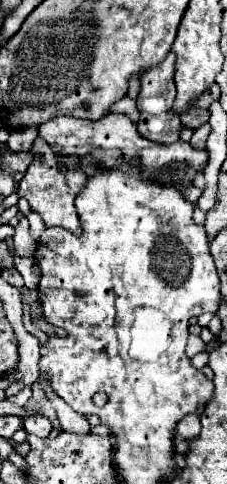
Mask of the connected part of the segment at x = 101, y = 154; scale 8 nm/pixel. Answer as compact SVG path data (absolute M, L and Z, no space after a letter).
M109 113L99 121L77 119L69 115L59 115L39 125L39 139L47 141L51 149L59 155L77 155L77 169L87 177L97 175L97 171L119 169L129 173L137 169L139 177L149 183L175 187L183 191L187 185L193 185L197 173L207 167L209 155L205 149L195 149L189 141L175 141L171 145L157 145L139 135L137 125L123 113Z

